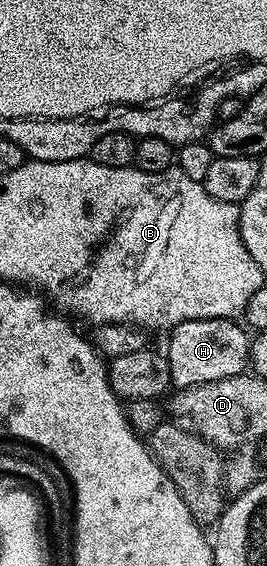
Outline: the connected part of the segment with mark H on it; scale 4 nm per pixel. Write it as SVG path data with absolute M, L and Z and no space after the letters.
M202 318L187 320L171 329L166 347L170 362L172 388L193 388L206 382L218 382L222 378L241 375L250 364L250 336L239 328L236 320Z

